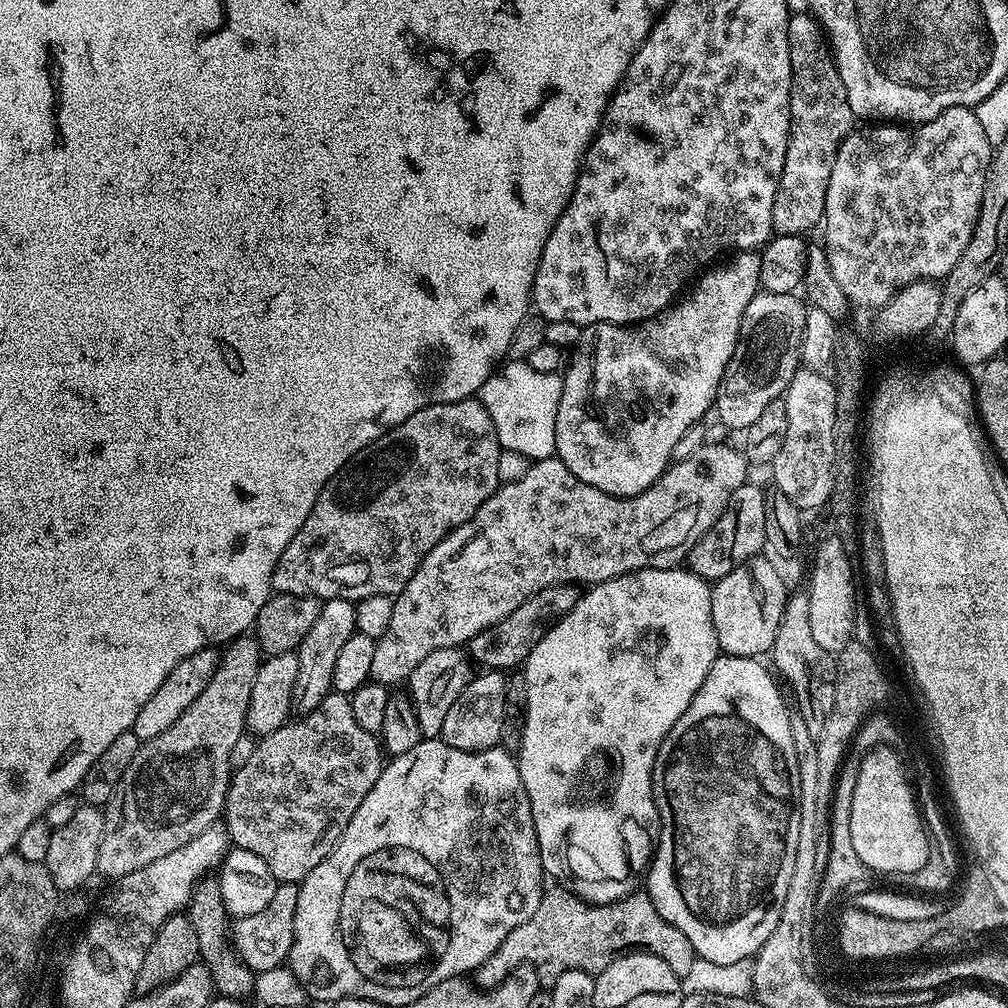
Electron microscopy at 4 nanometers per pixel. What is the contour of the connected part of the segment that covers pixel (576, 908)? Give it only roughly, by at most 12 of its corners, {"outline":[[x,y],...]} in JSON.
{"outline":[[552,886],[476,969],[529,964],[541,985],[639,952],[681,978],[690,938],[647,891],[589,906]]}

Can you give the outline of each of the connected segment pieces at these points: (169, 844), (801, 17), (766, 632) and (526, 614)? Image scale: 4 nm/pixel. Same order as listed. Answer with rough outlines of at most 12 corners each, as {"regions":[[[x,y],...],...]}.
{"regions":[[[229,640],[104,808],[119,878],[221,819],[262,649]],[[788,18],[786,162],[772,227],[824,218],[830,170],[854,130],[827,35]],[[764,554],[711,585],[721,653],[775,649],[790,596]],[[576,584],[534,594],[466,645],[473,665],[516,670],[580,601]]]}

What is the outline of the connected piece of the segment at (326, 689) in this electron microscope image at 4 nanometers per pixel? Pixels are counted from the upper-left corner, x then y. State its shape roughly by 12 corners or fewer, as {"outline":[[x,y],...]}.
{"outline":[[323,601],[296,649],[295,707],[333,691],[334,665],[356,631],[356,605]]}

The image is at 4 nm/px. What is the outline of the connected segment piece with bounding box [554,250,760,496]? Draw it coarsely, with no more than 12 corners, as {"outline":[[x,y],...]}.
{"outline":[[740,250],[693,296],[589,324],[556,456],[637,496],[713,407],[757,294]]}

